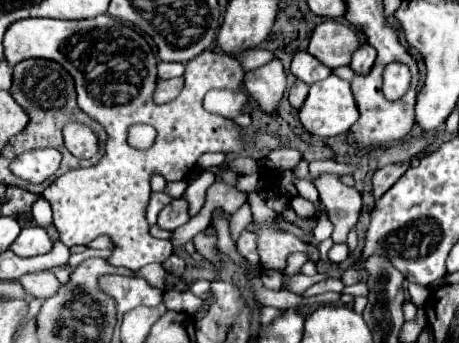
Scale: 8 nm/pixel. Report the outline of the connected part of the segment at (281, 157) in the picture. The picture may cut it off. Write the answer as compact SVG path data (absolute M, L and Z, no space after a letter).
M283 148L270 153L268 157L276 169L293 170L303 158L303 155L296 149Z

